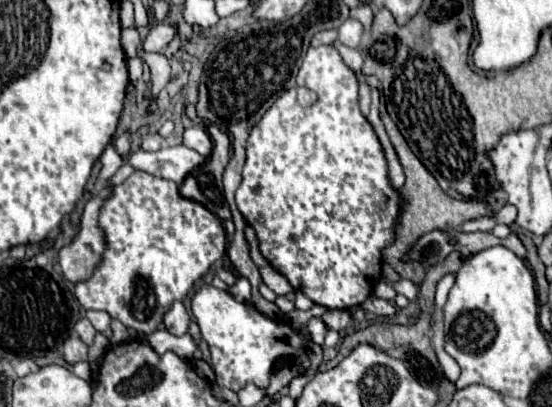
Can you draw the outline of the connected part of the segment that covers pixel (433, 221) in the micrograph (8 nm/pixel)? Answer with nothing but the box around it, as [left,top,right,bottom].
[380,111,490,285]

